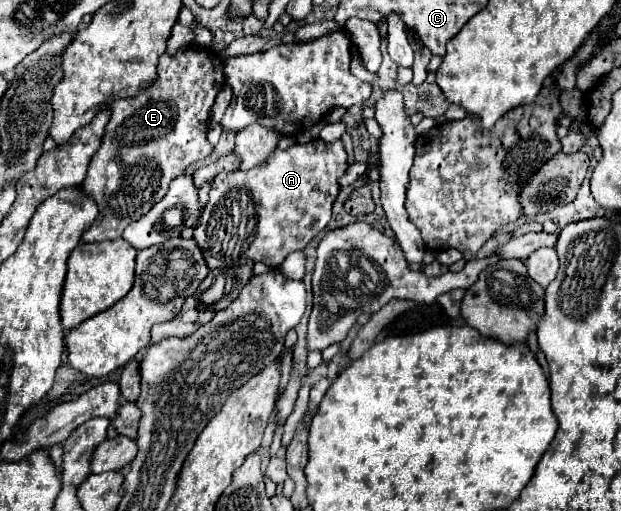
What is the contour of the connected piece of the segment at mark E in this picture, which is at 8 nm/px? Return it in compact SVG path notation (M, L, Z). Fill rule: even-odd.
M183 46L177 50L175 56L163 54L159 58L159 80L151 88L139 92L139 96L115 100L115 104L111 104L111 118L105 126L105 136L101 140L99 150L91 158L87 178L81 184L83 194L95 200L95 204L99 206L99 216L89 228L95 230L95 242L121 238L123 230L133 220L147 214L149 208L165 196L171 180L185 174L187 166L197 160L203 160L213 152L213 146L207 140L207 128L211 120L211 106L223 84L223 62L213 50Z

